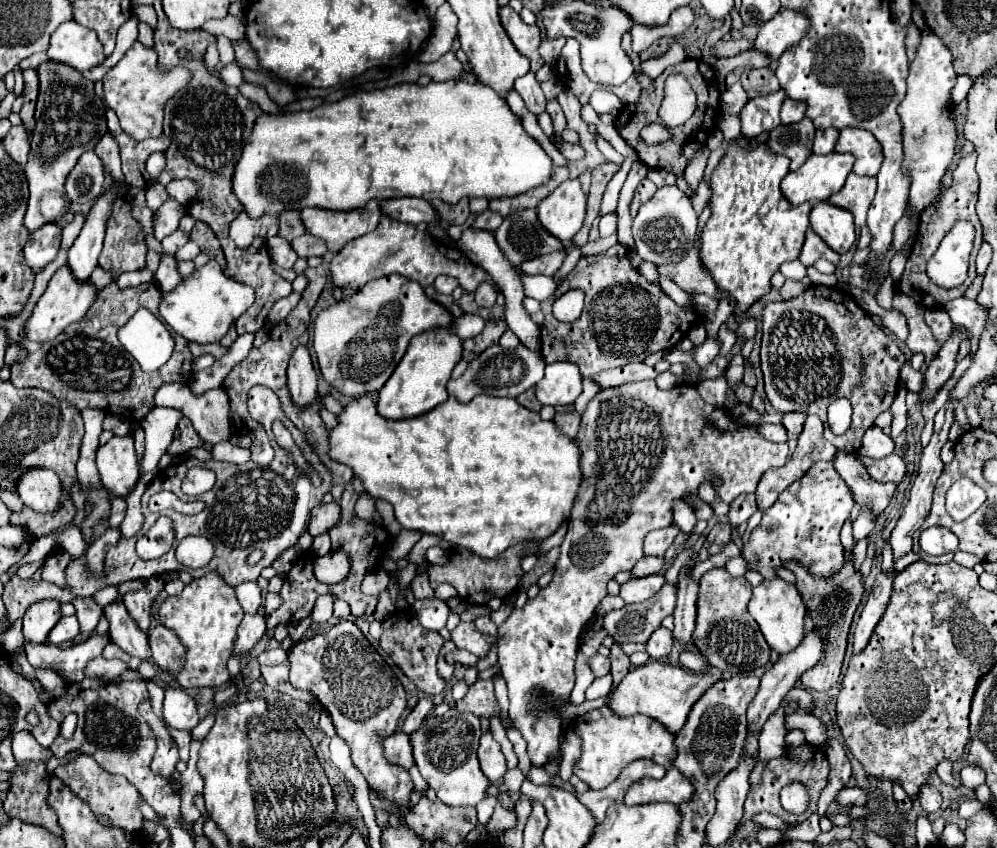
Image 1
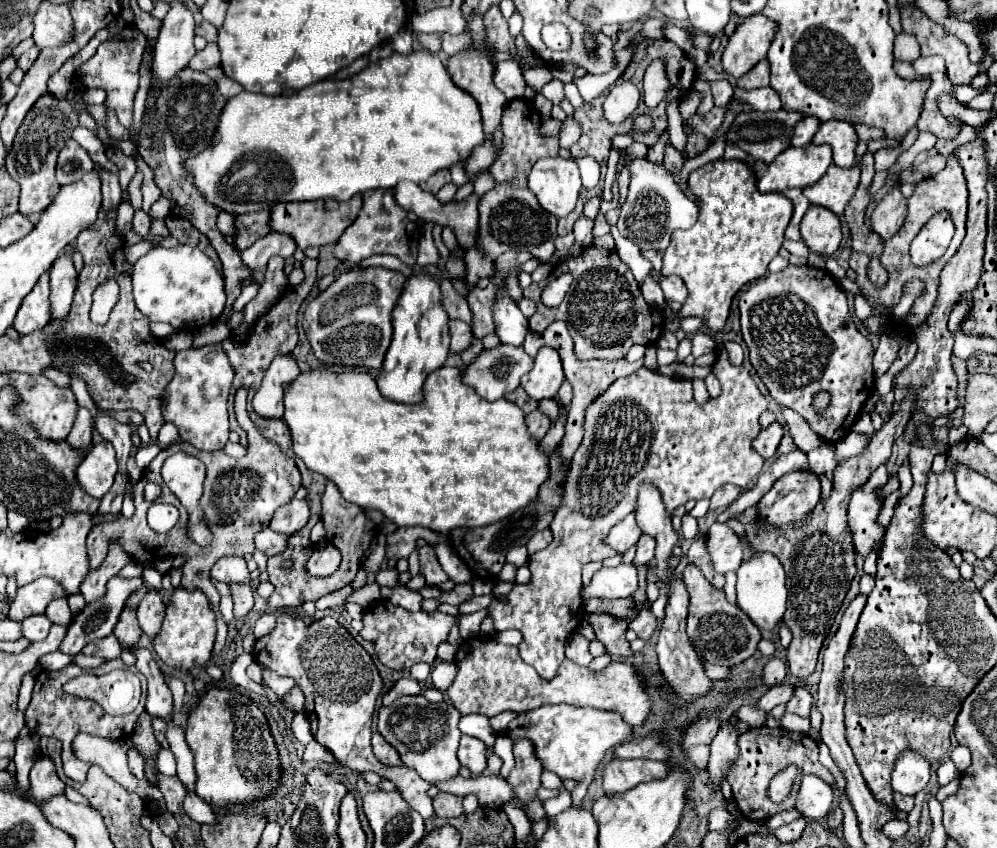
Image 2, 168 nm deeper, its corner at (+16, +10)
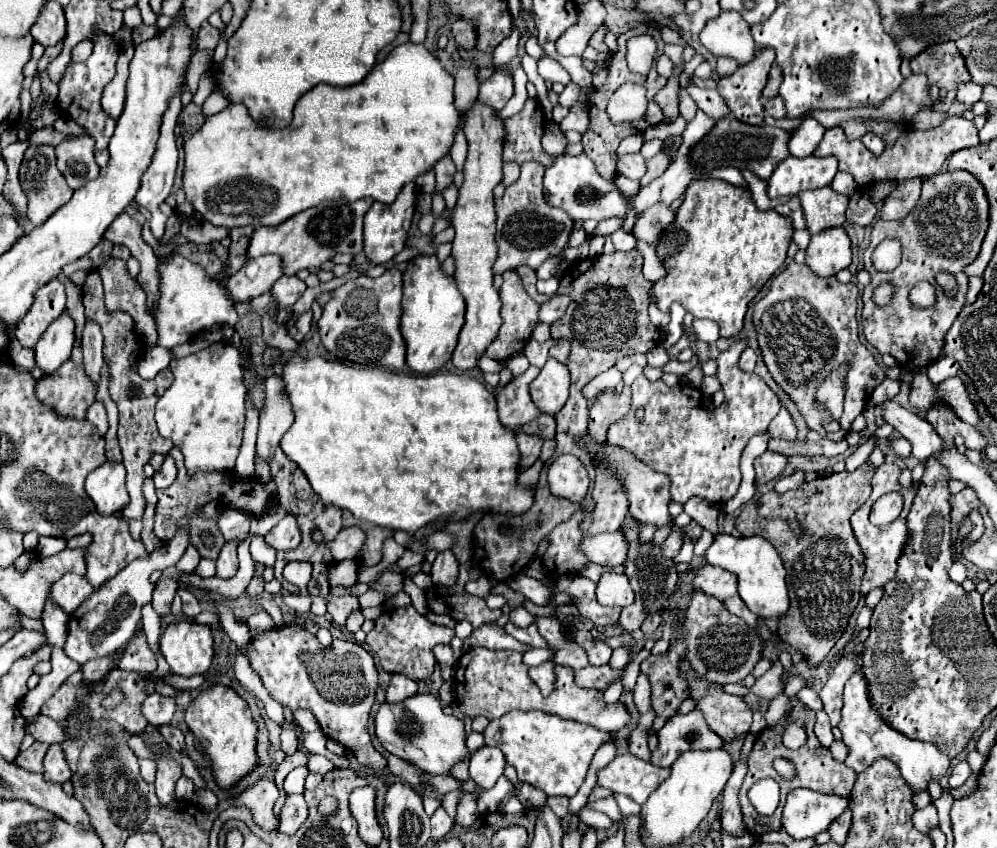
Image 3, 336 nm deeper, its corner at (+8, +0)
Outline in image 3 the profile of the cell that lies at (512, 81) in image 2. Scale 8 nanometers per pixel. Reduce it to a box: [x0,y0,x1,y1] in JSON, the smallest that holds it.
[478,70,514,110]

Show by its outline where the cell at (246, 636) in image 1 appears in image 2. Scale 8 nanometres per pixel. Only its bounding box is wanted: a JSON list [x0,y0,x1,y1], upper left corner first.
[232,584,254,618]

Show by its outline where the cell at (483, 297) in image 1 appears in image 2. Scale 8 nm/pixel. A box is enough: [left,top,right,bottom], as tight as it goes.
[464,174,556,288]

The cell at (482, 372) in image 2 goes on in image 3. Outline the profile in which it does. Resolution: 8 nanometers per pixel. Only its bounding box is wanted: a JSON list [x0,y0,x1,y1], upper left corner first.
[498,366,542,430]

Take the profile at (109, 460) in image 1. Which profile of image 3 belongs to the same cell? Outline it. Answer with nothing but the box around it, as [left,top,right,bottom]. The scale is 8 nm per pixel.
[86,462,128,516]

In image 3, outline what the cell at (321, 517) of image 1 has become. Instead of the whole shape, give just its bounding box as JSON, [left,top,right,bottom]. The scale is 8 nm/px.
[266,514,300,550]

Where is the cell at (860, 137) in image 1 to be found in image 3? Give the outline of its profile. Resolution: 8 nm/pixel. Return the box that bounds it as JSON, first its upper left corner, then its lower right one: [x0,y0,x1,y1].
[814,116,980,188]

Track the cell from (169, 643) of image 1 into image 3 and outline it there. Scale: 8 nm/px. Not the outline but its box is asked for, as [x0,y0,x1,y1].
[152,578,180,616]

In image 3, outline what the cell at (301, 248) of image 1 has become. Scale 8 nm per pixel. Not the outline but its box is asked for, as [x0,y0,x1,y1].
[224,254,282,302]

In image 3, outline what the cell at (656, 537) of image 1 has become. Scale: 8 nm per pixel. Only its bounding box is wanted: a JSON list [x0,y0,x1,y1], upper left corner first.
[580,530,628,566]

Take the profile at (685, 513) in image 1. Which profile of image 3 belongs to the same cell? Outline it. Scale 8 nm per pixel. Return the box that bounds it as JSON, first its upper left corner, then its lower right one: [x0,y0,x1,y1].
[706,534,788,618]

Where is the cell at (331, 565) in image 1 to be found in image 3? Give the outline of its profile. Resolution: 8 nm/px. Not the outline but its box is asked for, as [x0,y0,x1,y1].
[328,560,358,586]

